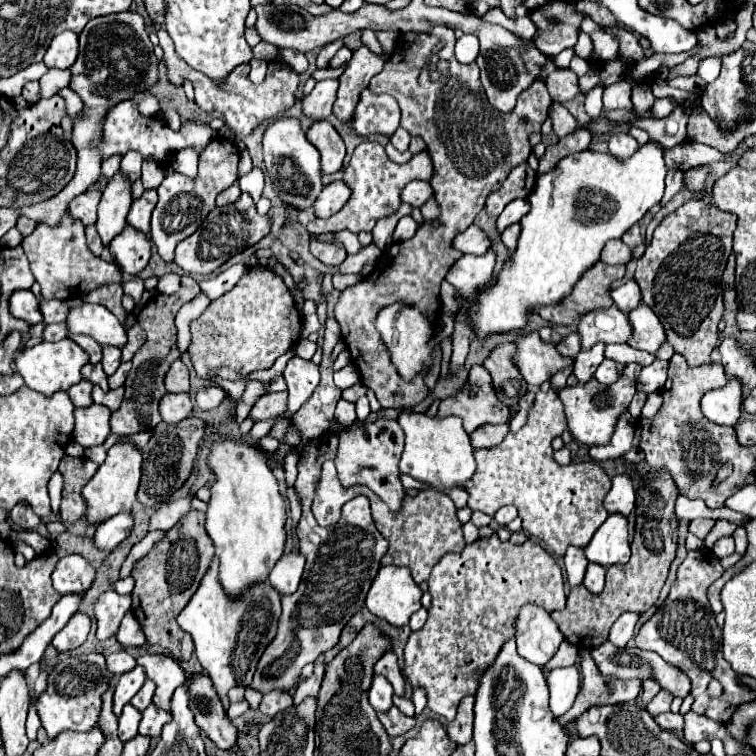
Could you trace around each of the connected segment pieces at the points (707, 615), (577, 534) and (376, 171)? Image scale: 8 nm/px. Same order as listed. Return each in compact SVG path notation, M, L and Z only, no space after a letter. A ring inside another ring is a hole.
M699 549L699 551L691 551L685 557L685 561L677 569L677 581L673 583L669 597L659 607L659 611L639 629L635 641L639 649L649 649L659 653L665 661L681 667L689 675L693 685L691 695L695 697L695 703L693 703L695 713L705 715L717 723L727 723L735 711L735 705L755 699L755 691L741 685L739 683L741 675L735 673L731 665L727 665L727 661L723 659L721 629L717 627L715 615L711 613L711 607L707 601L707 587L715 579L719 579L725 569L721 567L719 559L717 563L713 563L709 553L711 553L709 549ZM685 629L689 633L683 633ZM713 677L719 679L725 689L721 699L711 699L707 695L707 685Z
M551 389L549 393L537 393L535 405L529 409L527 423L517 431L509 433L497 447L491 449L475 449L475 461L477 471L475 475L463 485L469 491L469 509L483 511L487 515L495 515L503 503L511 503L519 509L519 517L523 519L523 531L531 537L541 539L557 557L563 557L569 545L575 547L587 547L599 525L609 517L609 513L603 509L603 499L611 489L611 479L605 475L605 471L589 461L589 463L571 463L567 467L561 467L553 461L553 437L559 435L559 431L567 429L567 419L563 413L563 403L559 401L559 395Z
M363 141L361 145L357 145L349 165L345 167L343 181L353 189L351 199L333 217L311 221L307 225L307 231L309 233L327 233L327 231L343 231L343 229L347 229L351 233L371 231L379 219L391 217L393 213L397 213L397 209L401 207L401 191L409 181L431 179L431 177L433 177L433 165L431 165L431 155L427 151L421 151L417 155L413 155L411 161L399 165L387 157L385 147L381 143Z

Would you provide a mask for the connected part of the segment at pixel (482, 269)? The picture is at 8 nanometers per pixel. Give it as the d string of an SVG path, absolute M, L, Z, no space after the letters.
M493 251L481 257L461 257L447 273L447 281L465 297L471 297L477 289L485 287L491 281L493 267L495 267Z

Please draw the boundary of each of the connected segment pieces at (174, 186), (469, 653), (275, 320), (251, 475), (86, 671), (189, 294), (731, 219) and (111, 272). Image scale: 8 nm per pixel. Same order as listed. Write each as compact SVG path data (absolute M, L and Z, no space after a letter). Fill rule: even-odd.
M215 137L199 157L199 173L197 177L187 177L181 173L169 173L165 175L163 183L159 185L159 201L153 209L151 217L151 239L157 245L159 255L165 261L173 261L173 251L179 241L183 241L187 235L195 233L207 213L215 207L215 197L223 189L231 187L237 179L237 163L239 163L239 149L225 137Z
M497 537L491 539L477 539L475 543L467 545L461 553L447 553L435 565L429 577L429 593L433 603L429 607L429 619L423 629L411 633L405 645L405 679L413 689L421 687L427 693L427 707L443 715L447 721L453 721L457 715L457 705L463 697L475 695L479 687L479 677L489 665L495 663L503 641L515 637L515 615L527 603L539 605L545 611L561 611L567 605L563 575L555 559L537 543L527 541L523 545L511 545L505 549Z
M255 267L249 275L239 279L239 283L229 293L211 301L211 305L199 319L191 321L191 345L187 353L191 355L195 371L201 379L221 377L229 381L239 381L251 371L269 369L279 355L293 349L293 343L299 339L301 327L303 315L297 309L297 303L283 279L265 267Z
M215 441L209 467L217 481L211 487L207 533L221 561L219 581L227 595L239 599L251 585L267 579L285 549L285 501L279 495L267 457L247 441Z
M91 653L91 655L69 655L63 657L49 673L49 687L37 701L37 711L41 717L41 723L47 731L49 739L55 739L63 729L73 731L87 731L91 729L99 715L101 715L101 695L109 689L109 679L113 673L107 669L105 655Z
M183 275L181 277L181 289L173 295L155 295L149 303L147 309L141 311L141 315L137 317L137 323L141 325L141 329L147 333L147 343L135 353L133 357L133 367L131 373L127 375L125 381L125 401L121 403L121 407L111 413L111 429L117 435L133 435L141 429L155 429L157 423L161 423L157 405L159 399L165 395L165 373L171 367L173 361L177 361L181 357L181 351L177 347L177 327L175 327L175 313L187 303L191 301L195 295L199 293L199 283L189 277ZM153 409L153 421L149 421ZM139 419L139 421L137 421Z
M691 199L657 225L649 247L645 249L643 257L637 259L635 281L641 287L643 303L655 311L659 321L663 321L667 331L667 341L693 367L711 361L709 359L711 351L715 349L719 339L717 325L723 315L721 275L723 275L727 257L731 253L731 237L735 231L735 221L737 217L733 213L725 213L705 199Z
M69 211L63 215L59 225L37 225L37 229L23 239L21 247L25 249L33 277L41 285L41 299L65 301L71 297L83 297L85 293L107 283L123 285L121 269L115 263L107 263L91 253L85 237L85 225L75 221Z

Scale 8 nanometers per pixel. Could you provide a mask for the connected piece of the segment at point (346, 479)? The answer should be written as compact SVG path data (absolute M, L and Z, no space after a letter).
M377 419L375 423L367 423L365 427L349 427L343 433L339 433L339 449L335 455L335 467L339 473L339 481L343 487L351 487L351 485L367 485L369 489L373 489L393 511L399 511L401 501L403 501L403 485L399 481L399 457L403 453L403 429L399 427L397 421L389 421L389 419Z

